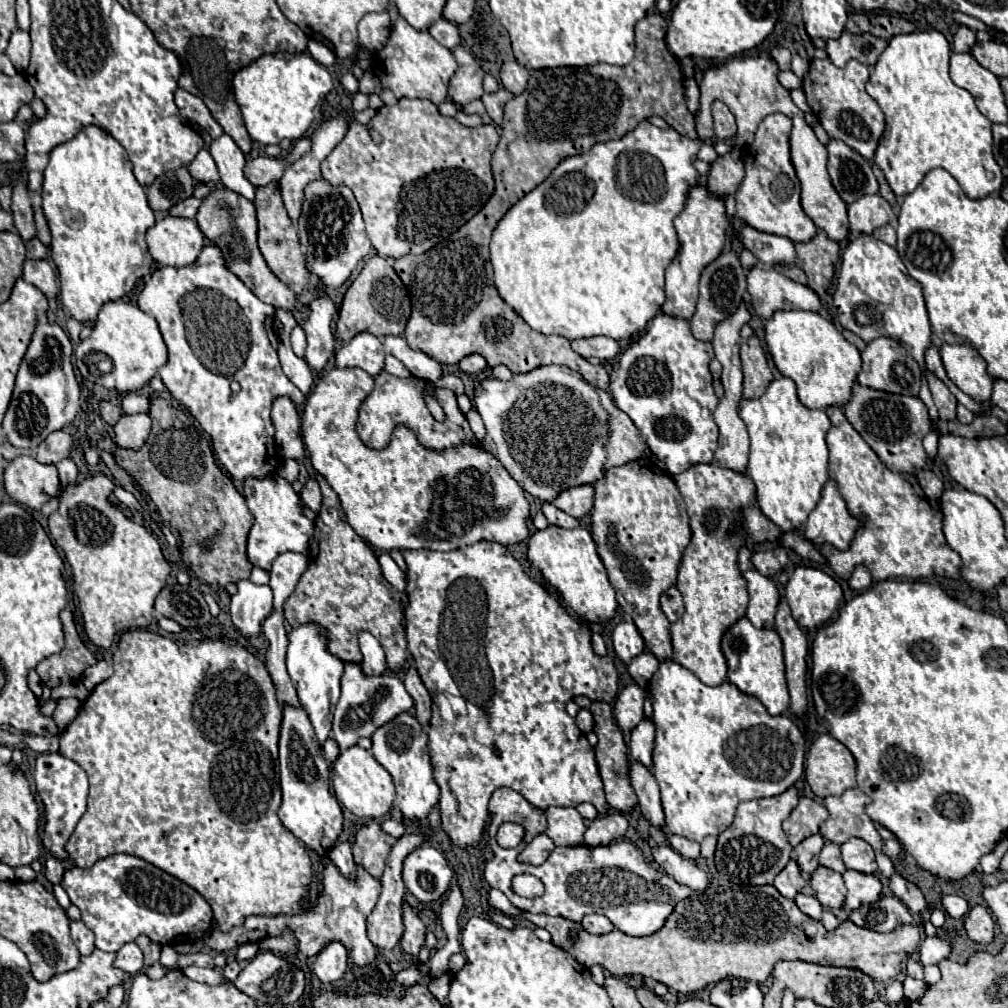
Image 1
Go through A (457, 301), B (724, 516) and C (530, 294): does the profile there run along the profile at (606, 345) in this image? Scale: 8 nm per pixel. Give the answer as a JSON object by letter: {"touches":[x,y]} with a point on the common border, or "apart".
{"A":{"touches":[576,351]},"B":"apart","C":{"touches":[598,335]}}

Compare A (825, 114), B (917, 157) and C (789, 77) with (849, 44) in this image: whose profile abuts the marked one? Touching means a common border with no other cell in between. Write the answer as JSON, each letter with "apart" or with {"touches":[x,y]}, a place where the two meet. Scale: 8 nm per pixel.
{"A":{"touches":[847,63]},"B":{"touches":[880,55]},"C":"apart"}

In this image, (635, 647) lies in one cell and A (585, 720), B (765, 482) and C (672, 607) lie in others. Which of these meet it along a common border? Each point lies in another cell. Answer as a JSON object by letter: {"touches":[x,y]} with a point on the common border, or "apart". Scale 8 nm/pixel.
{"A":"apart","B":"apart","C":"apart"}

